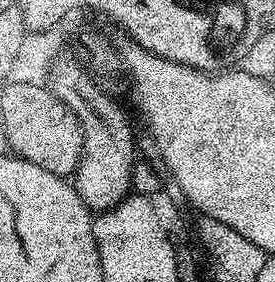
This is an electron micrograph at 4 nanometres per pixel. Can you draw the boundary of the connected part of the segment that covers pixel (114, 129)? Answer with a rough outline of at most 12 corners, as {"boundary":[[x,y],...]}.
{"boundary":[[117,104],[84,135],[73,175],[90,211],[130,193],[134,129]]}

